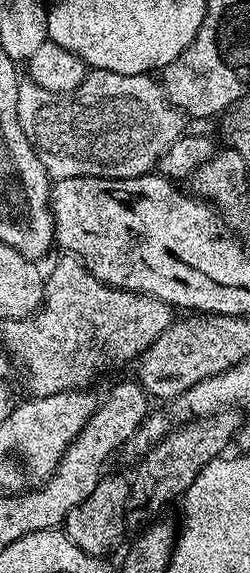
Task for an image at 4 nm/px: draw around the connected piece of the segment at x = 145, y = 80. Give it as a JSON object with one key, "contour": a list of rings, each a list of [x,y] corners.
{"contour":[[[92,69],[73,94],[56,93],[53,97],[38,95],[30,101],[28,123],[28,97],[18,103],[18,123],[26,125],[26,139],[31,141],[42,167],[53,182],[75,177],[109,177],[130,179],[151,173],[157,168],[161,155],[185,132],[185,114],[174,109],[164,94],[161,82],[155,76],[118,75],[105,69]]]}

